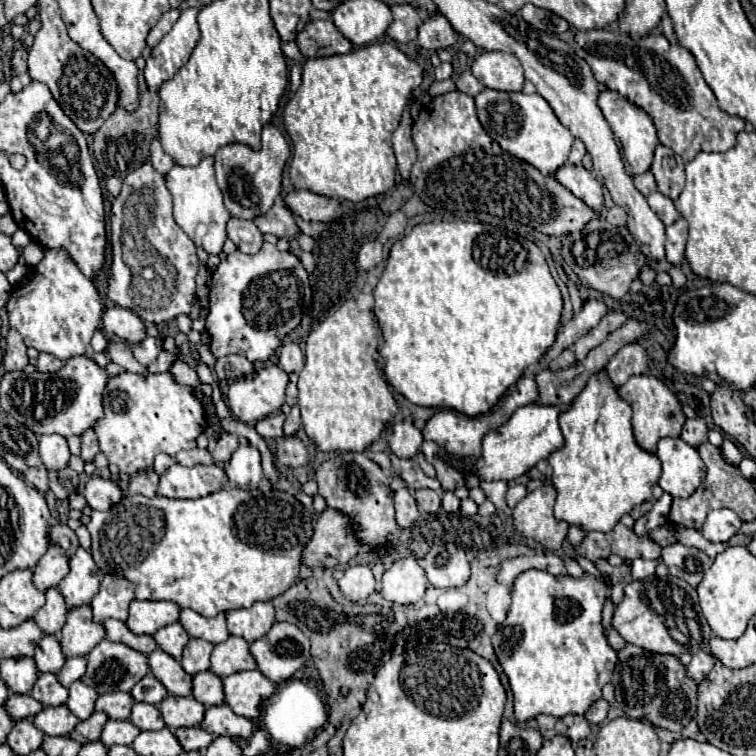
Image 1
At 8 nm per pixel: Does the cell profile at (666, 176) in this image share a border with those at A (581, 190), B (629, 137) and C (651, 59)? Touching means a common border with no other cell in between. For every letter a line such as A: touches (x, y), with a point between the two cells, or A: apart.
A: apart
B: touches (653, 156)
C: touches (673, 151)

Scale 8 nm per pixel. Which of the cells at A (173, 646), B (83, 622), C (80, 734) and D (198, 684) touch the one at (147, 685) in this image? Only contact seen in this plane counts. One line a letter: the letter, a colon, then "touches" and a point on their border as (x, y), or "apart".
A: apart
B: apart
C: apart
D: apart

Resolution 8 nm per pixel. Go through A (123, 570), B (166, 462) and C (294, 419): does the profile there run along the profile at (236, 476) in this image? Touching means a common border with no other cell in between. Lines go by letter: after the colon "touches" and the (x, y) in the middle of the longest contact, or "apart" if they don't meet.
A: touches (244, 489)
B: apart
C: apart

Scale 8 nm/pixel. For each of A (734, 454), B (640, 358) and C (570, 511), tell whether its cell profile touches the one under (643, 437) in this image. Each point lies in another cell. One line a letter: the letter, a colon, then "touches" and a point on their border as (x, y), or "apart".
A: apart
B: touches (630, 376)
C: touches (631, 423)

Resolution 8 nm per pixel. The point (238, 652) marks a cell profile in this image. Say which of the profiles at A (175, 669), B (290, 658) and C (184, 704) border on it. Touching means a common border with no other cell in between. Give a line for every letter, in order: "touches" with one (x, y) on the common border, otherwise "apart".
A: apart
B: touches (252, 656)
C: apart

